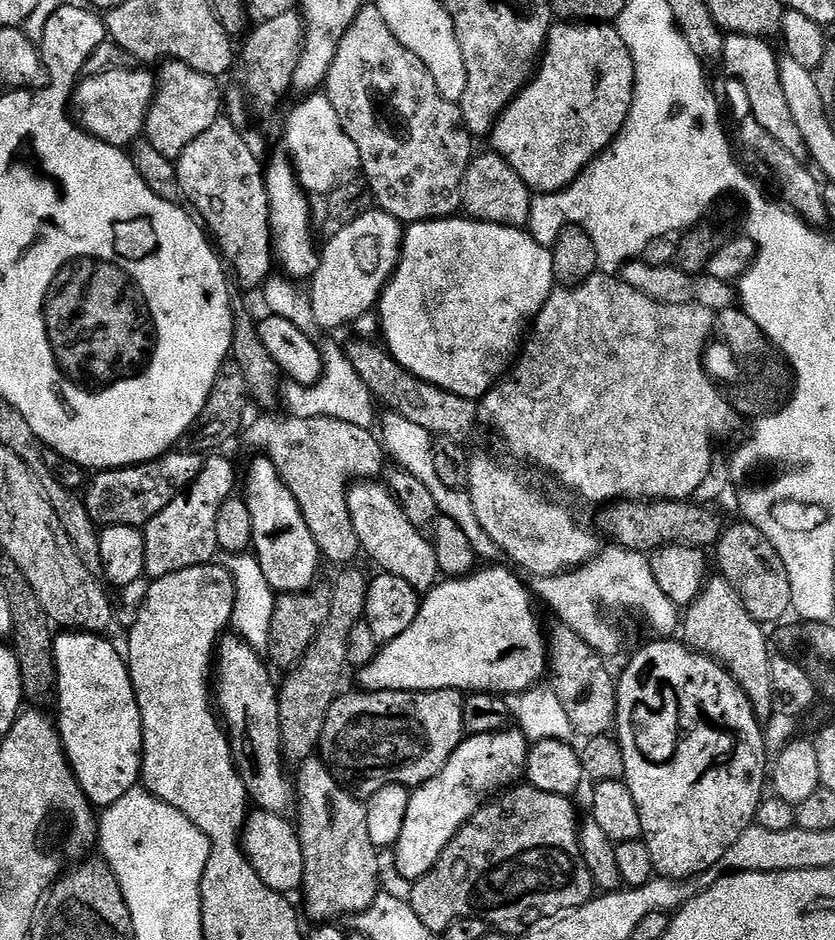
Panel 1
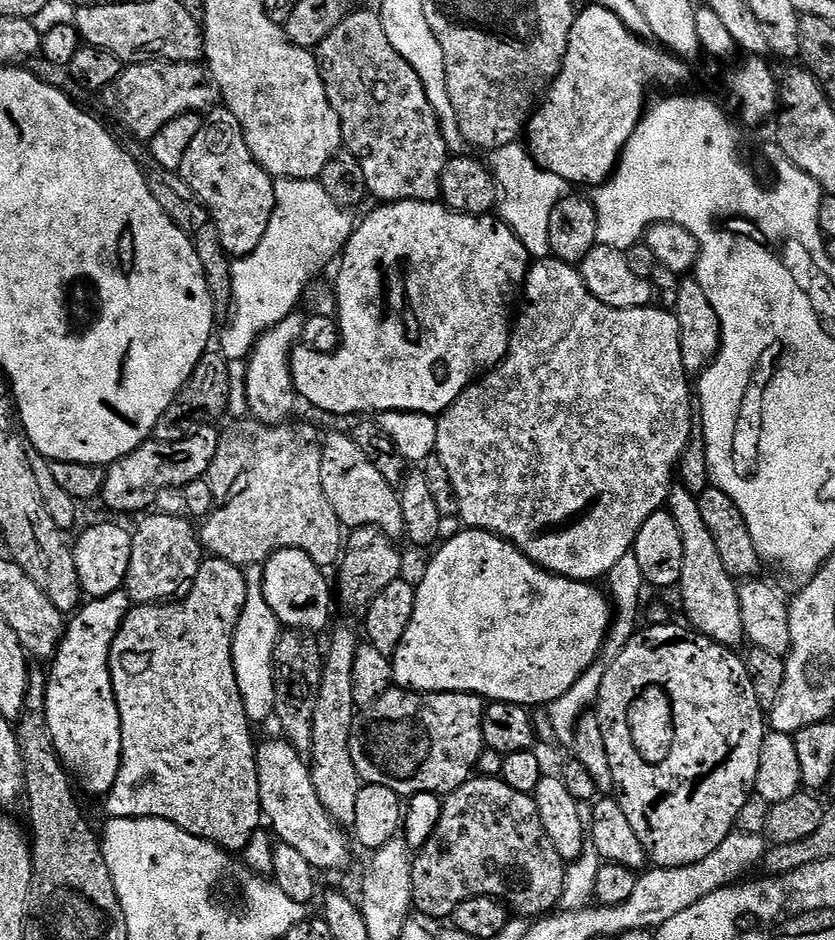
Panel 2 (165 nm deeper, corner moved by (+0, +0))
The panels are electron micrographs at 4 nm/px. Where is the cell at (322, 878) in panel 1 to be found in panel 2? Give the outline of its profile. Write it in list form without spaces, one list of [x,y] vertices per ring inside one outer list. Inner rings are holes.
[[[340,628],[328,640],[328,650],[323,657],[321,686],[318,690],[318,706],[314,706],[314,738],[310,753],[310,767],[314,778],[314,790],[322,806],[341,826],[354,822],[354,807],[362,781],[358,770],[354,770],[354,758],[350,758],[350,738],[352,724],[358,715],[358,705],[354,698],[354,658],[358,639],[348,628]]]

